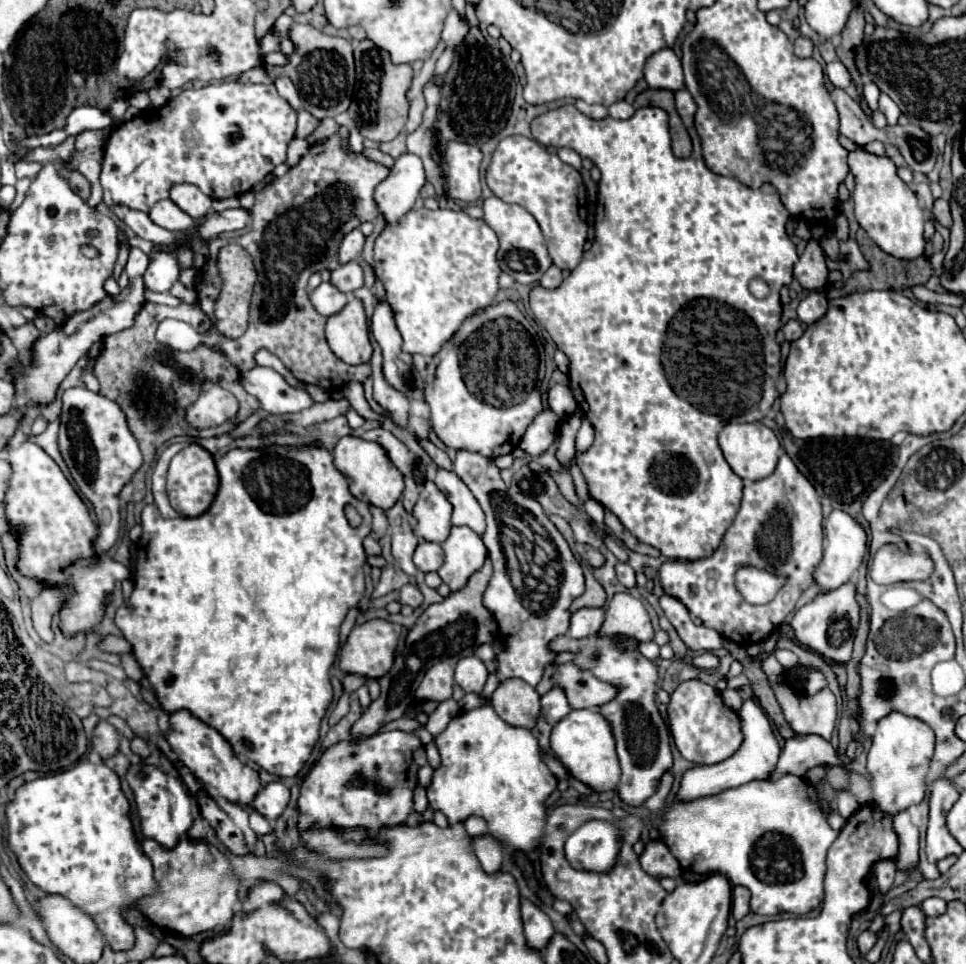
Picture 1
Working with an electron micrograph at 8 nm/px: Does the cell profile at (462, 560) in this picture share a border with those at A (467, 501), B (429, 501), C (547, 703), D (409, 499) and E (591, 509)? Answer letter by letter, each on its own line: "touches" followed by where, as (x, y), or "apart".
A: touches (469, 527)
B: touches (448, 535)
C: apart
D: apart
E: apart

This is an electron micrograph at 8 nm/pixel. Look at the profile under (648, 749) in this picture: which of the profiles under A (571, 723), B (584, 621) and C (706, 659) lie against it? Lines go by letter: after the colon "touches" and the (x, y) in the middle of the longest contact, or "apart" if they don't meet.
A: touches (615, 746)
B: touches (580, 638)
C: apart

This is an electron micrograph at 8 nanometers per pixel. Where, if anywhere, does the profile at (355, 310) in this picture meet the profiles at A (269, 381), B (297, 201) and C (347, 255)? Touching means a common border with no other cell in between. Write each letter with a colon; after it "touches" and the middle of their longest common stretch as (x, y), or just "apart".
A: apart
B: touches (335, 354)
C: apart

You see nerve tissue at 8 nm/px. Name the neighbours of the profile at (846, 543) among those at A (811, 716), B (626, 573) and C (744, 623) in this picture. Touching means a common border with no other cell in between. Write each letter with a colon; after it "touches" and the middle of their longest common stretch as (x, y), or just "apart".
A: apart
B: apart
C: touches (823, 550)

